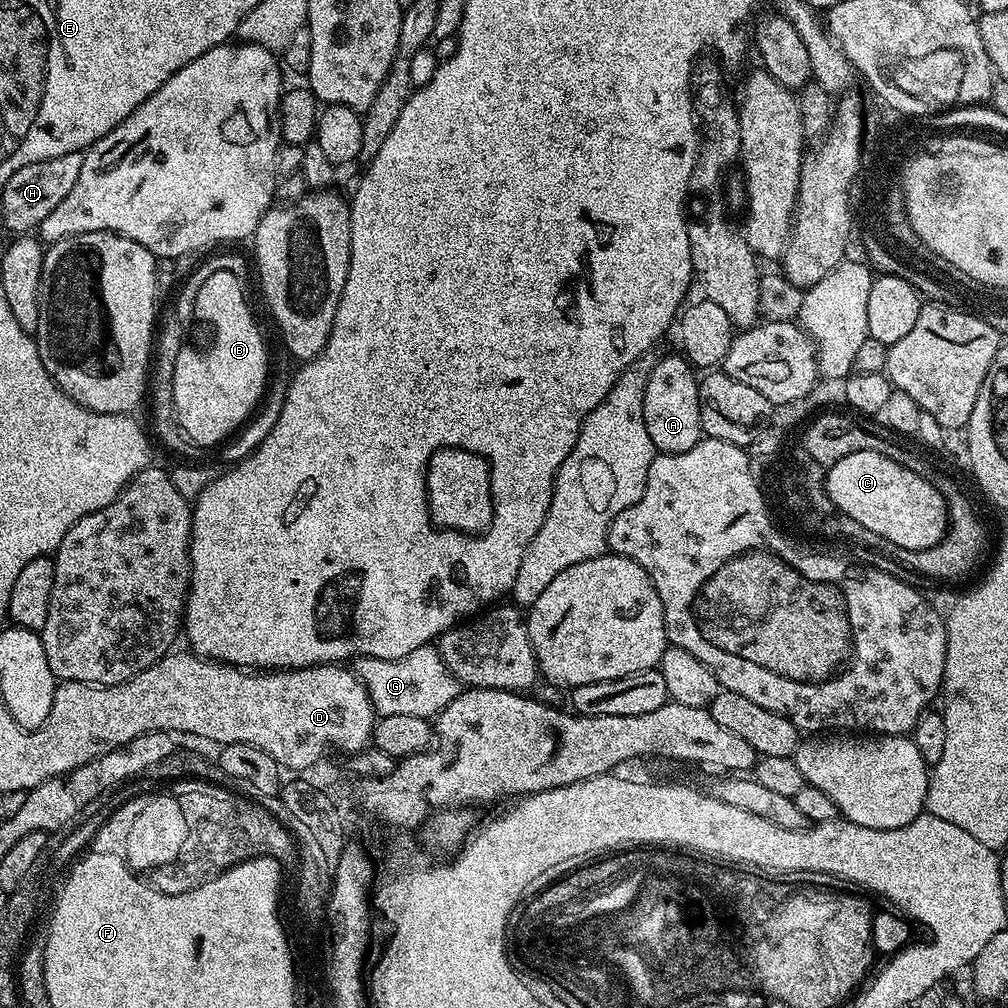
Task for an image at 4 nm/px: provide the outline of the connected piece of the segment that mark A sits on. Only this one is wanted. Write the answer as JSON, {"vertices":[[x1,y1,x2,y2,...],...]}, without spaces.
{"vertices":[[675,355,664,356,653,363,644,391,646,434,650,434,650,442,660,454,685,452,702,439,698,376,683,355]]}

